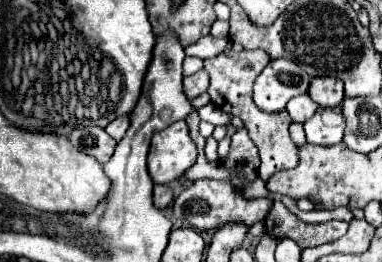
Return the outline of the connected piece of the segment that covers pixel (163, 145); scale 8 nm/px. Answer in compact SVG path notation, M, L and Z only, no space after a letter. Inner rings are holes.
M177 120L151 138L147 168L155 184L169 184L185 174L197 160L197 146L189 136L185 120Z

